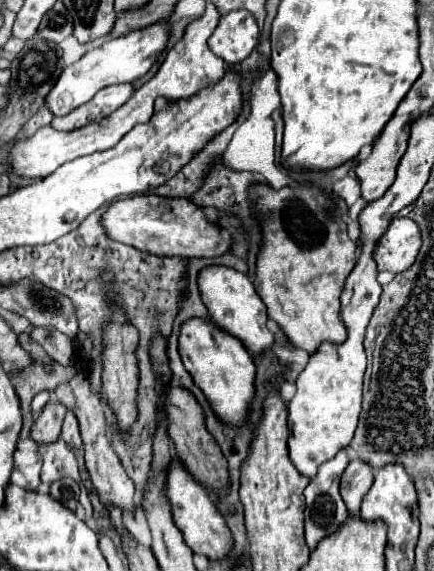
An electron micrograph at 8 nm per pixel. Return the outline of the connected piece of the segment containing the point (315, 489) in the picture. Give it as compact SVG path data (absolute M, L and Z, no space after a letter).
M340 450L336 454L334 460L328 460L320 466L316 478L310 480L310 484L304 490L304 498L306 498L306 542L310 546L310 550L314 550L314 546L328 534L332 534L334 530L338 530L338 526L344 522L344 518L348 516L348 508L340 496L340 478L342 472L346 470L350 458L348 458L348 450Z

